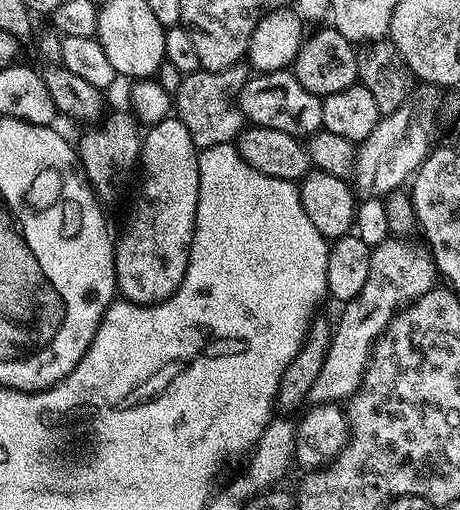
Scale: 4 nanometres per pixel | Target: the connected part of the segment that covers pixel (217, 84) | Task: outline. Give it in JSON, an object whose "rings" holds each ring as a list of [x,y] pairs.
{"rings":[[[240,63],[221,71],[200,70],[179,81],[181,83],[173,95],[173,107],[178,119],[187,125],[198,150],[230,143],[241,133],[245,119],[237,106],[237,99],[248,78],[248,66]]]}

